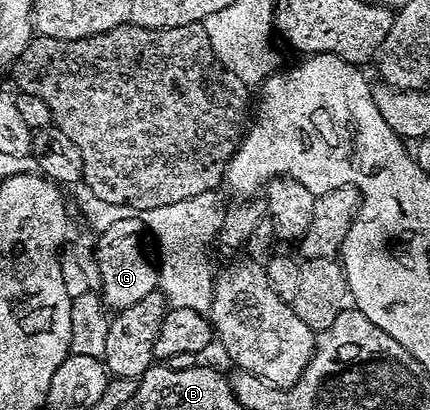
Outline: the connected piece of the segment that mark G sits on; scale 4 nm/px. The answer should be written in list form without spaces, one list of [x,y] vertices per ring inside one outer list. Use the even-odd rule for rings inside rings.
[[[129,217],[133,219],[117,219],[105,232],[101,231],[97,236],[97,259],[99,265],[99,277],[101,278],[101,286],[99,288],[100,298],[103,300],[106,308],[113,307],[114,312],[127,309],[131,305],[135,305],[135,301],[143,301],[143,297],[147,297],[147,293],[158,290],[159,287],[159,271],[156,266],[153,267],[145,260],[145,255],[141,252],[141,231],[143,235],[143,224],[140,218]]]

